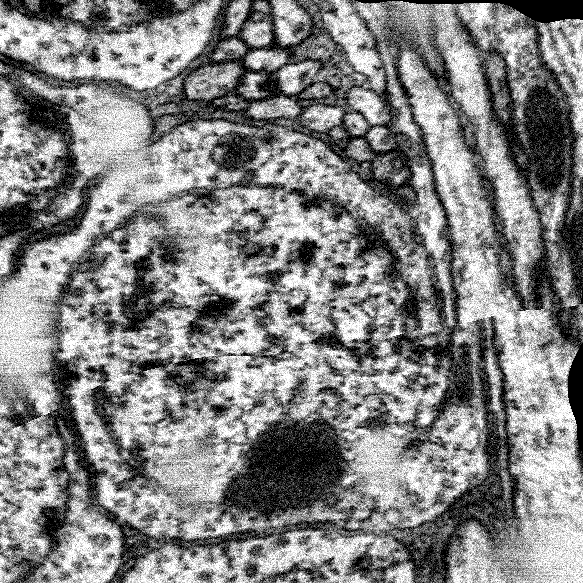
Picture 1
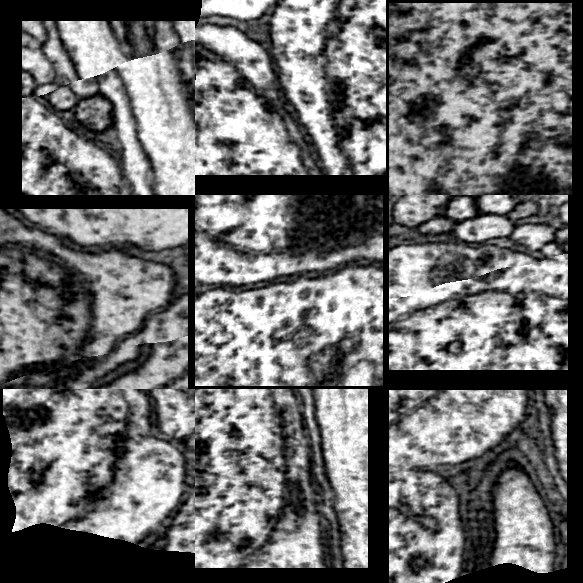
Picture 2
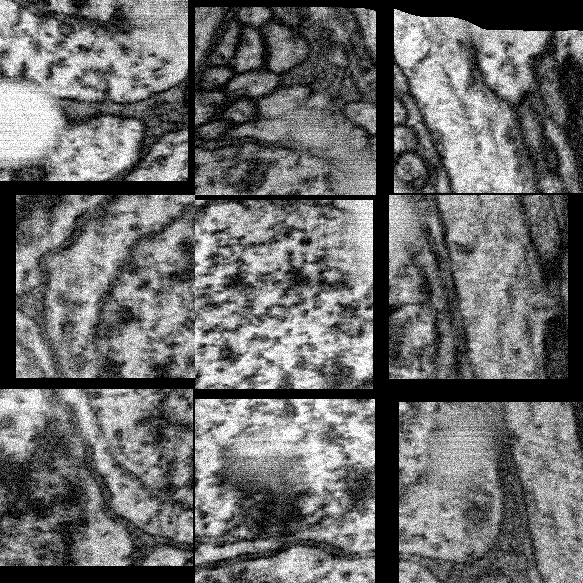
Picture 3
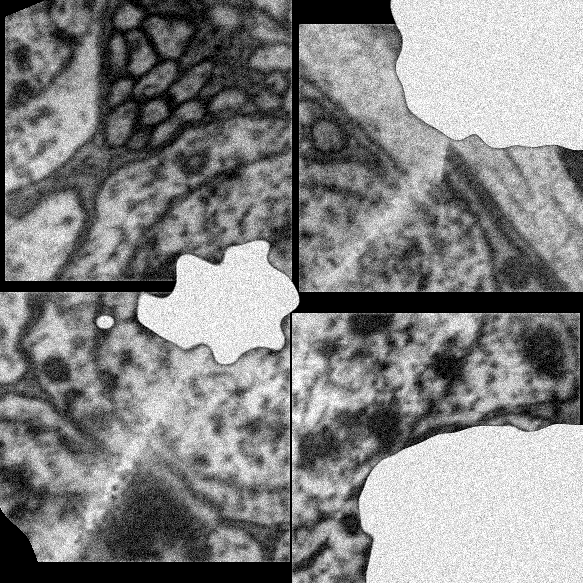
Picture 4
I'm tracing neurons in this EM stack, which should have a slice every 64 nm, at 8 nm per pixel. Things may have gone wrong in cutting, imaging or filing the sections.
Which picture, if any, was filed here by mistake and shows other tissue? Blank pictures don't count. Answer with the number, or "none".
none

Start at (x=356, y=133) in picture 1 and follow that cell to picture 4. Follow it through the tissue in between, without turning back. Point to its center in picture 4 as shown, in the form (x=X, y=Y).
(x=278, y=81)

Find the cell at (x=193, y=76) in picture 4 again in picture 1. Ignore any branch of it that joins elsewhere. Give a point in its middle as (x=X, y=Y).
(x=292, y=79)

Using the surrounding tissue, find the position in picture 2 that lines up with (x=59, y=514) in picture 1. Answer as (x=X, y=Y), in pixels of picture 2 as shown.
(x=117, y=442)

